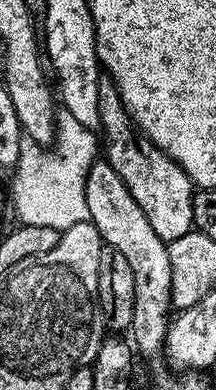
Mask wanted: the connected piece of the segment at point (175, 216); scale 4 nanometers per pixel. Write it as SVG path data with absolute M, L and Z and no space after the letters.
M102 75L98 79L98 115L103 140L109 141L106 159L110 167L114 167L118 175L122 175L122 183L126 183L138 207L142 207L146 219L150 219L150 227L158 231L158 235L165 243L193 232L192 180L183 173L182 167L174 163L174 159L166 156L149 137L144 136L133 125L132 116L128 114L122 103L122 95L118 95L118 87L114 79L107 75Z

